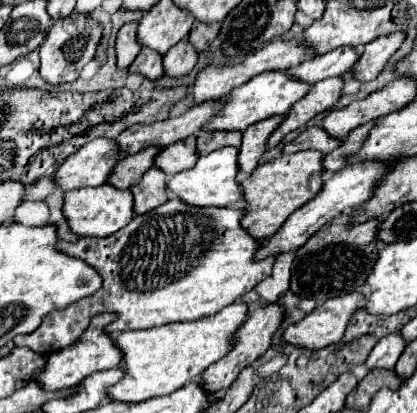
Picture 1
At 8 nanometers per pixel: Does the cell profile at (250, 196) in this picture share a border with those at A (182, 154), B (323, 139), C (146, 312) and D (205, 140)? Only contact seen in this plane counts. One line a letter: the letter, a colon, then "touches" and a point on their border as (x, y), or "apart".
A: apart
B: touches (304, 150)
C: touches (245, 229)
D: apart

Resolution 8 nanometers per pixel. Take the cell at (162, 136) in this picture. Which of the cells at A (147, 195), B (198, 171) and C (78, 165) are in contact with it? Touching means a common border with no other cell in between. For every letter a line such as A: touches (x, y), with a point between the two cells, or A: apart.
A: apart
B: apart
C: touches (118, 147)

